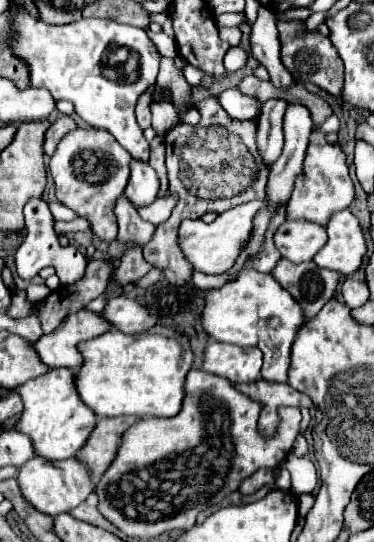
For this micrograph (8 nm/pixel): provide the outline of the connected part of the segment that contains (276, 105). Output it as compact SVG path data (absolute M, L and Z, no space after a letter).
M271 99L263 107L263 113L259 117L257 145L259 145L259 155L267 161L267 165L273 165L273 161L279 159L279 153L283 149L283 115L285 115L285 109L287 109L287 101Z

